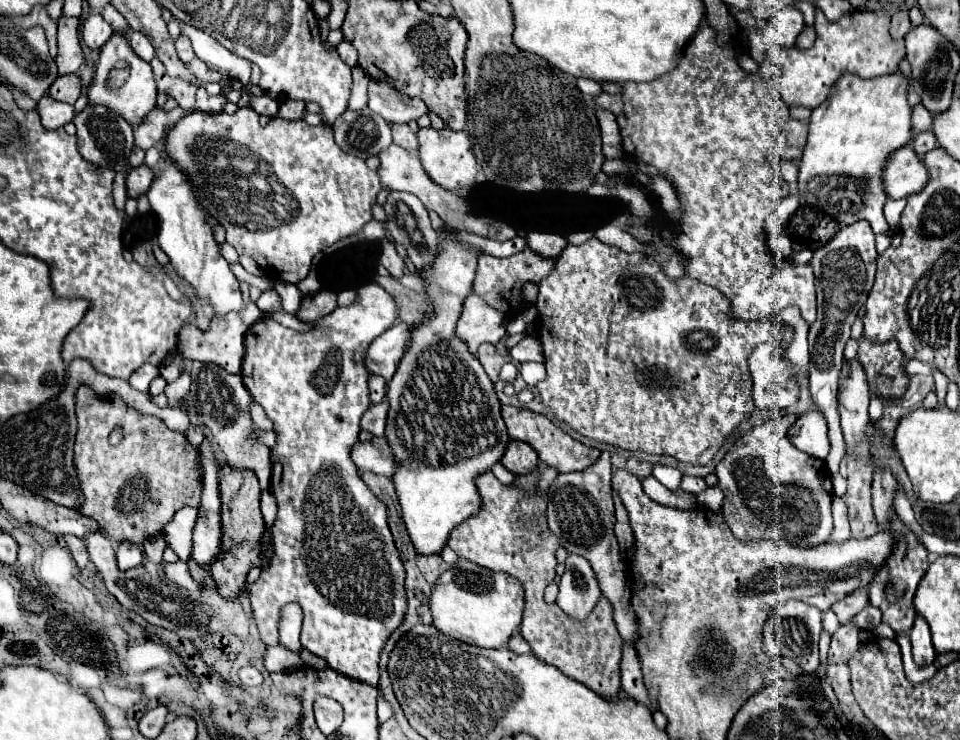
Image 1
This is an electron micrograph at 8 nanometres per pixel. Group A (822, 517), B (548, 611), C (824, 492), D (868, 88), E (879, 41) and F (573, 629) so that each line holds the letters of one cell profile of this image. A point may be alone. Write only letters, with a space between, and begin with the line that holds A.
A C
B F
D
E

